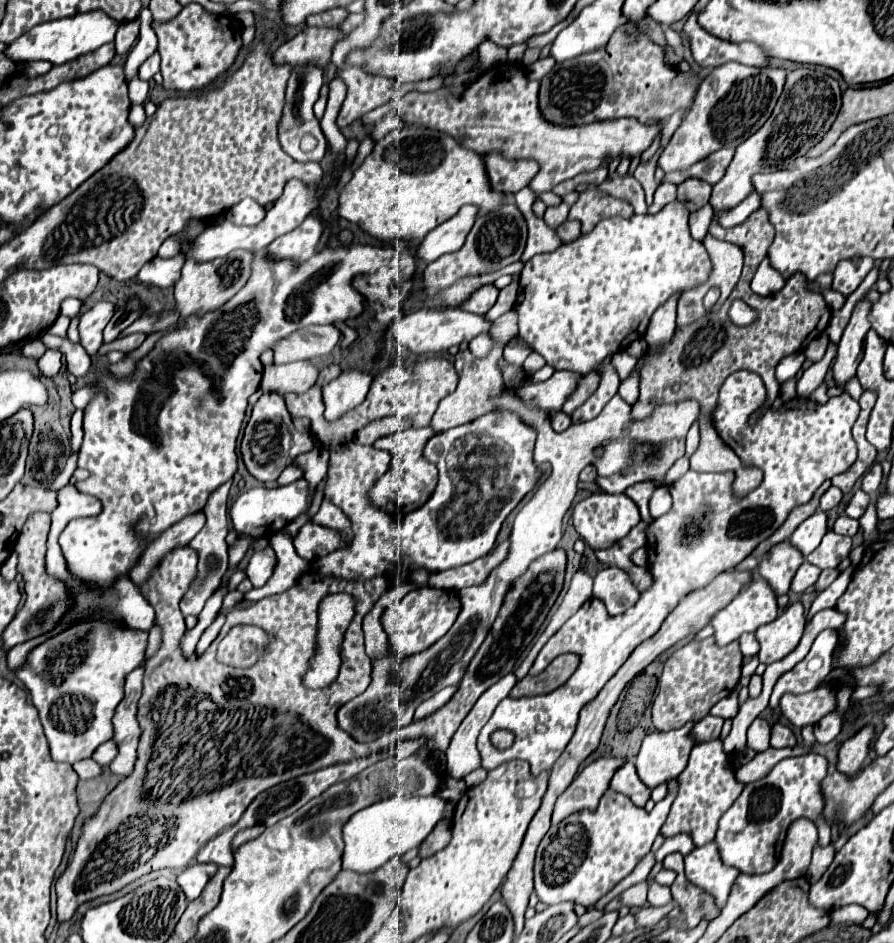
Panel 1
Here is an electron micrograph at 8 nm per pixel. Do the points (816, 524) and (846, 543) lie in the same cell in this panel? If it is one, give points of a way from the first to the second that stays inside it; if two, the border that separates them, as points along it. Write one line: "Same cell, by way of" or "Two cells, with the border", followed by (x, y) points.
Two cells, with the border (805, 557), (808, 556), (810, 552), (813, 552), (816, 548), (818, 548), (820, 542), (822, 541), (822, 538), (826, 535), (828, 528)

